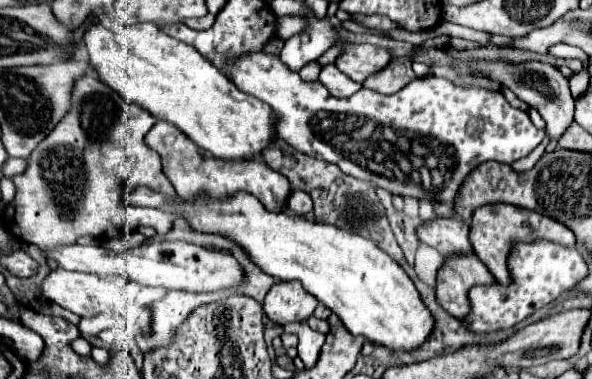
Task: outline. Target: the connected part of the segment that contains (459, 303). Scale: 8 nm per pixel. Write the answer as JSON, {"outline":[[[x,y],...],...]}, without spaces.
{"outline":[[[457,253],[445,257],[443,267],[437,271],[437,303],[453,317],[465,317],[469,313],[467,291],[473,285],[491,281],[495,281],[493,275],[475,253]]]}

